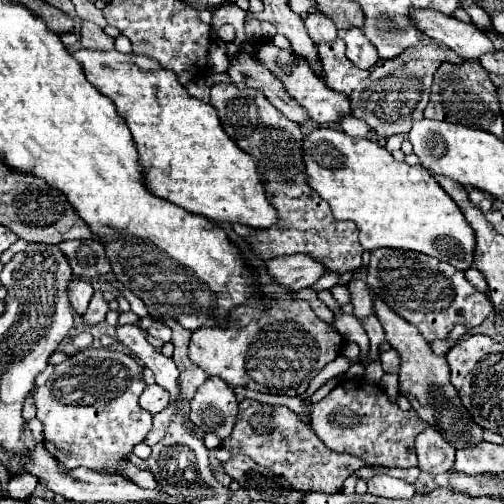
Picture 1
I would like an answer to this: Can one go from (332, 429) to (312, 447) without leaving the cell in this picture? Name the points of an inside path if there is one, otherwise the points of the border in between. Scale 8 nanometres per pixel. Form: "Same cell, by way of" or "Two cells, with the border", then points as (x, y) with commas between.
Two cells, with the border (308, 421), (313, 433), (329, 449), (341, 453), (350, 453), (366, 461), (370, 466)

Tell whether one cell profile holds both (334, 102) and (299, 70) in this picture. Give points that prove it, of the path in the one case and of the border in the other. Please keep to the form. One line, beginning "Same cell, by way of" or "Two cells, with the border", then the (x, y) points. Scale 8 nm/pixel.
Same cell, by way of (309, 83)

